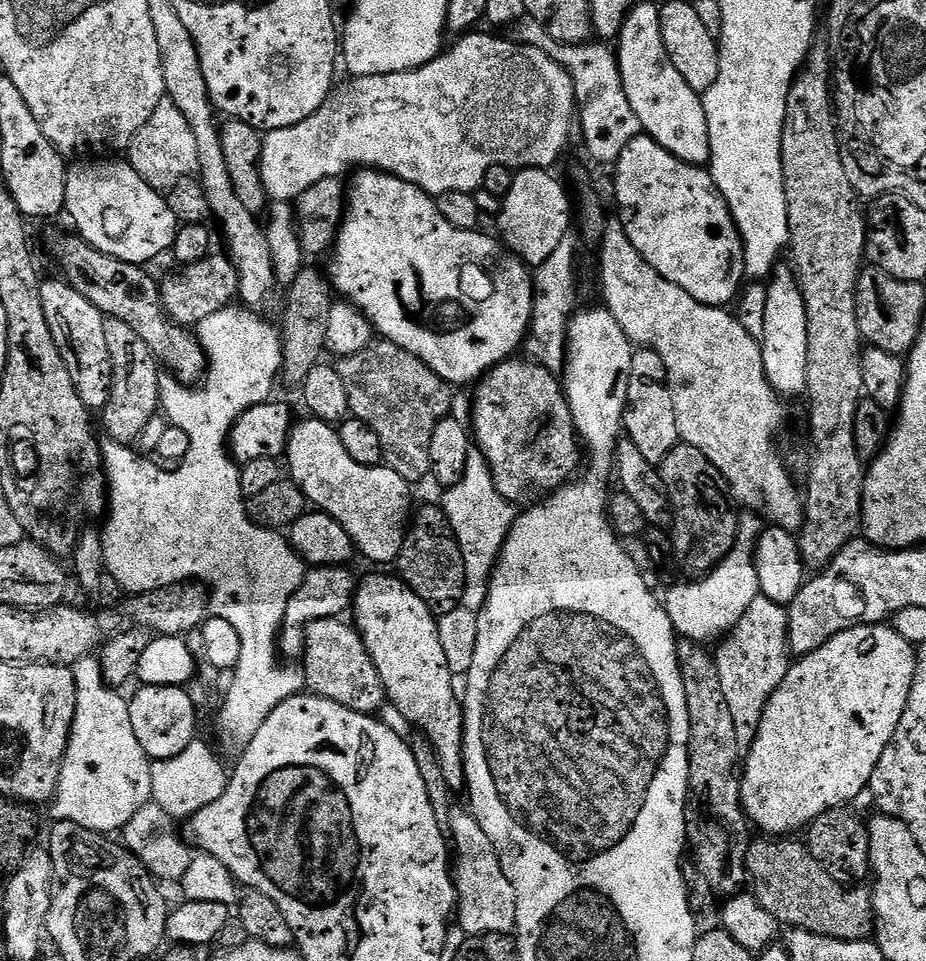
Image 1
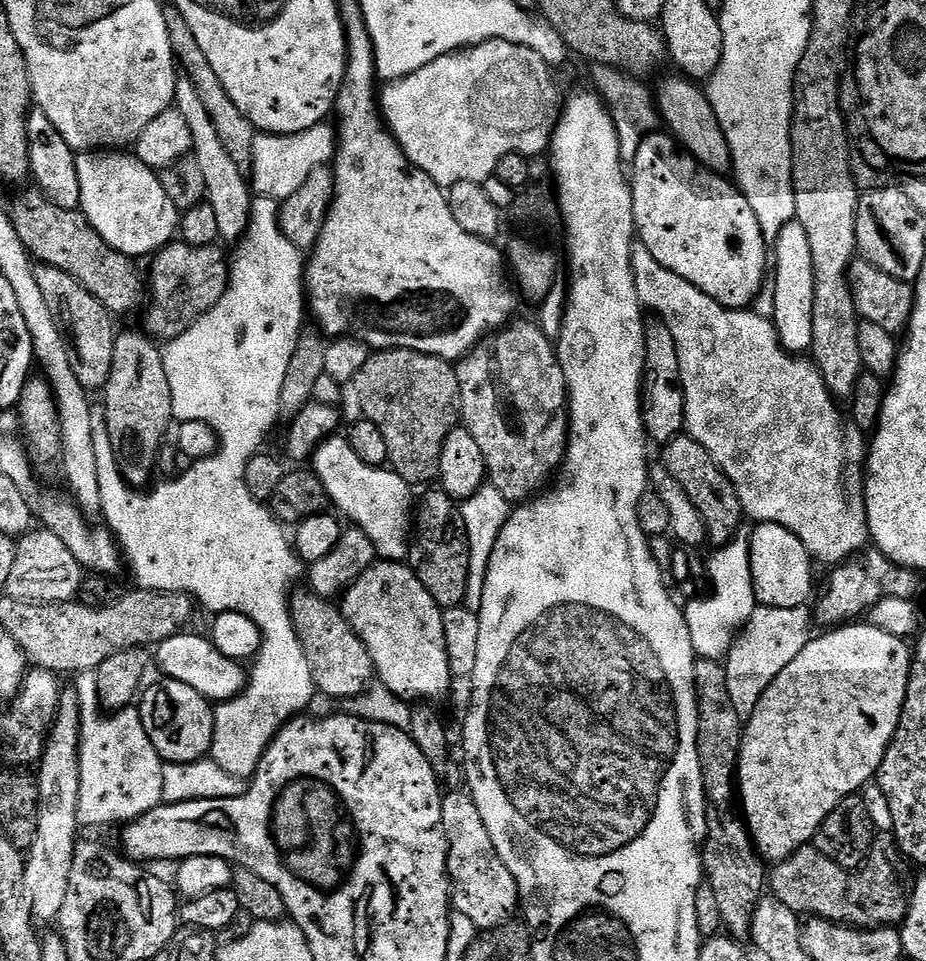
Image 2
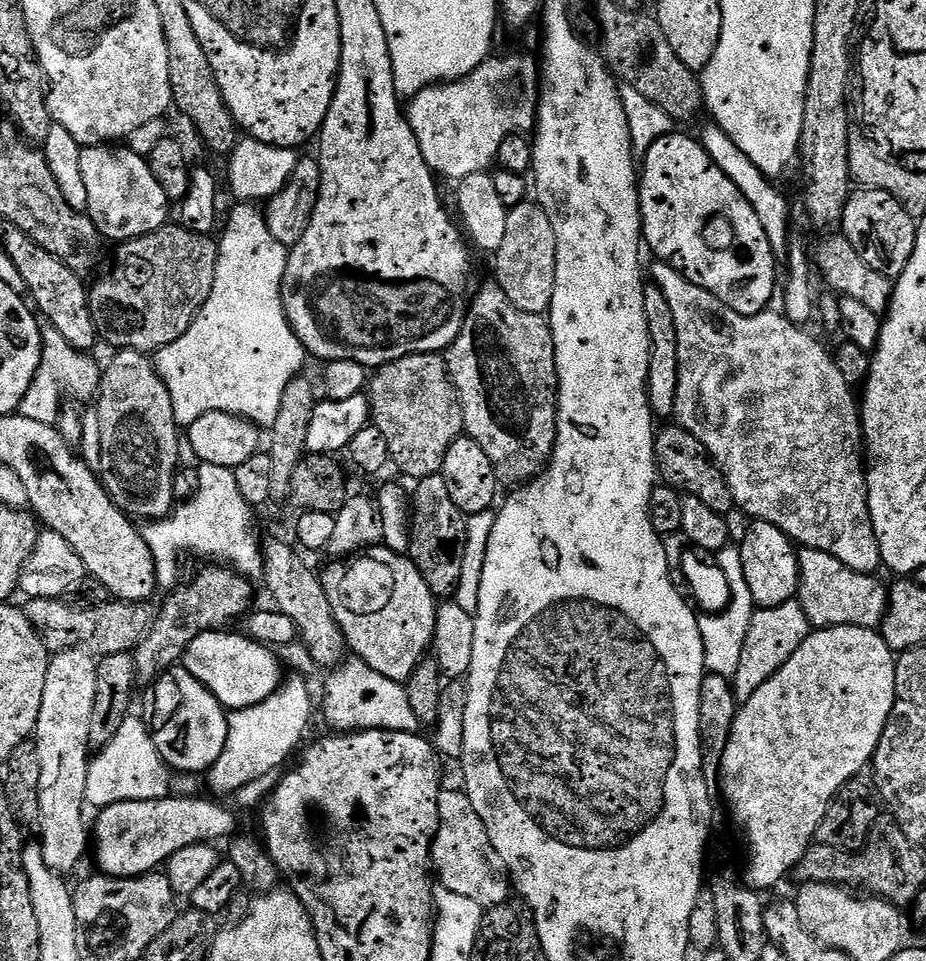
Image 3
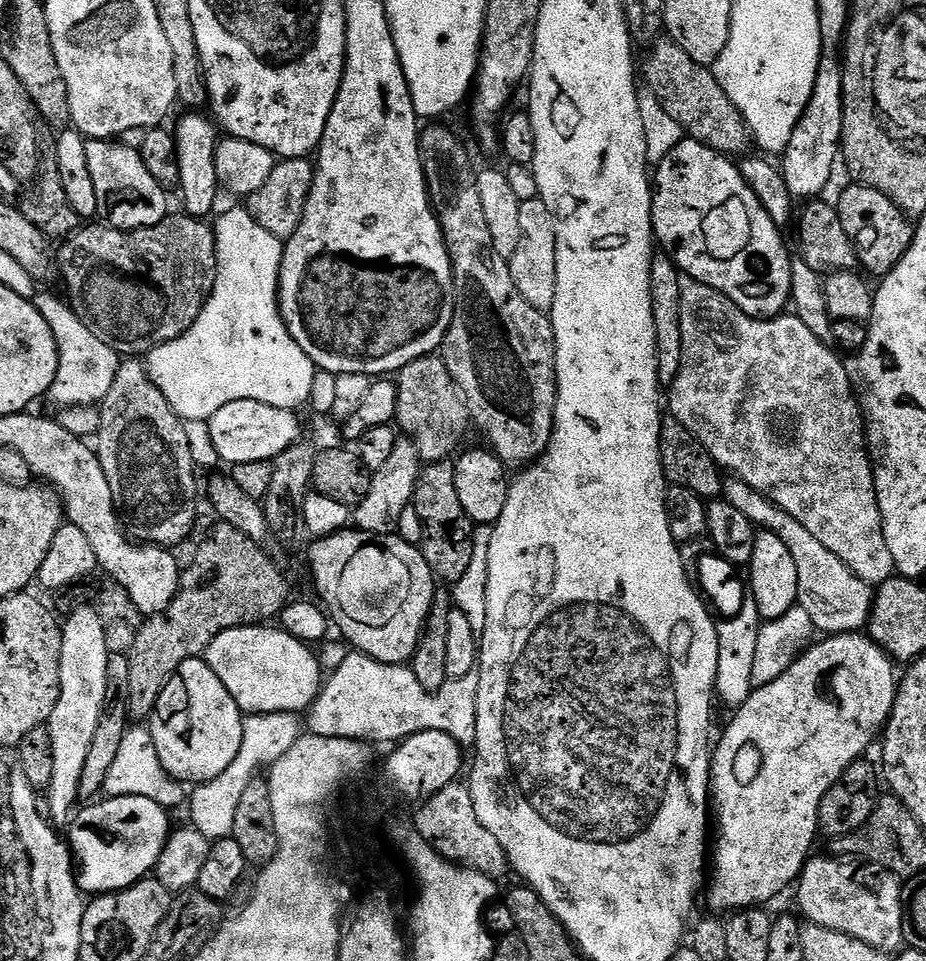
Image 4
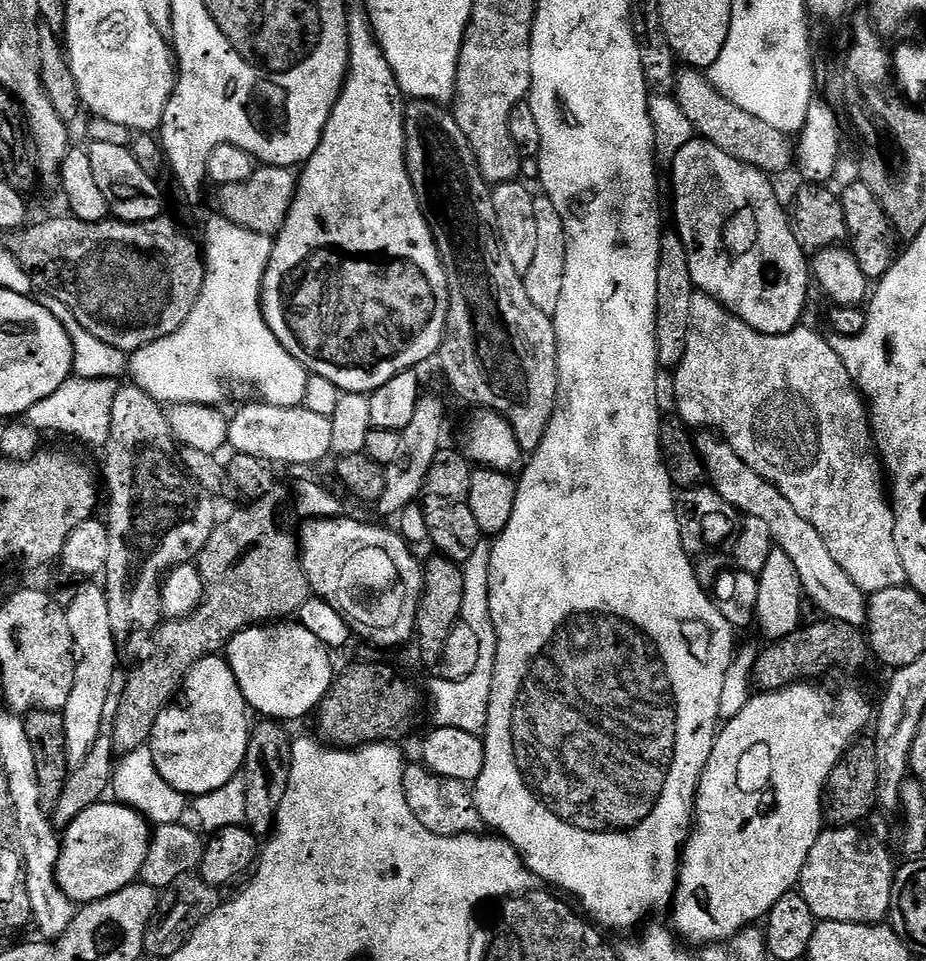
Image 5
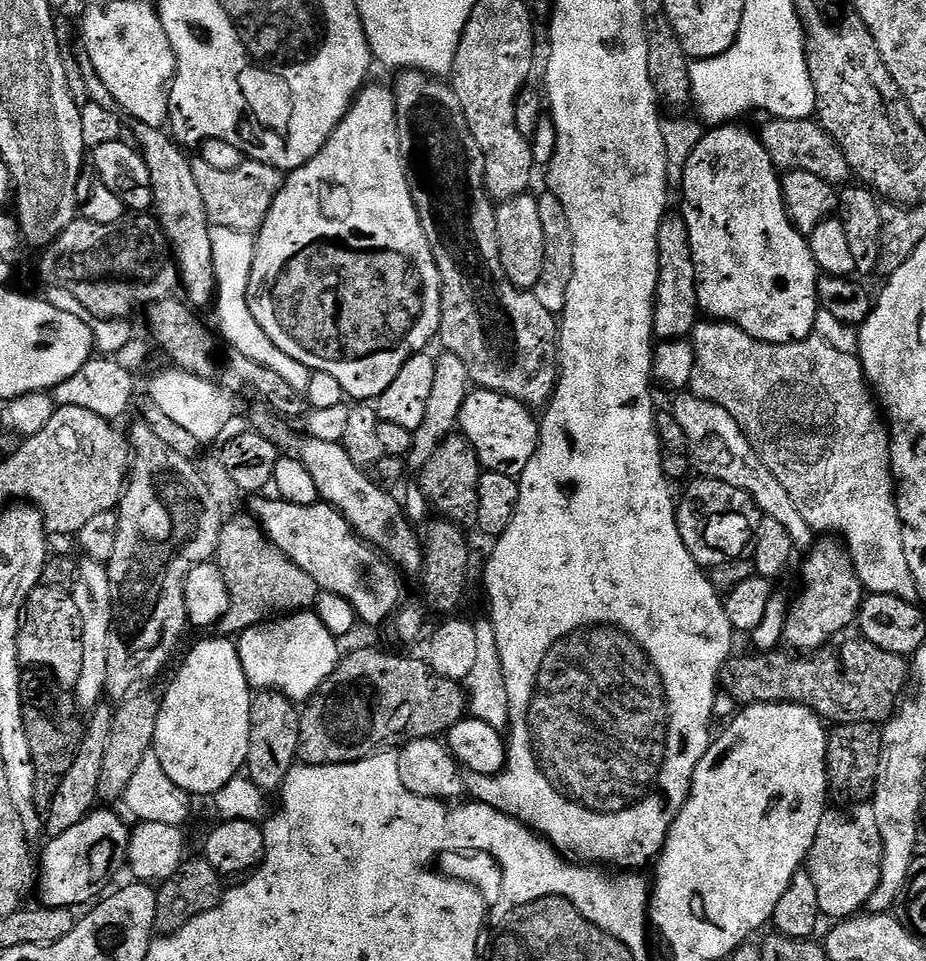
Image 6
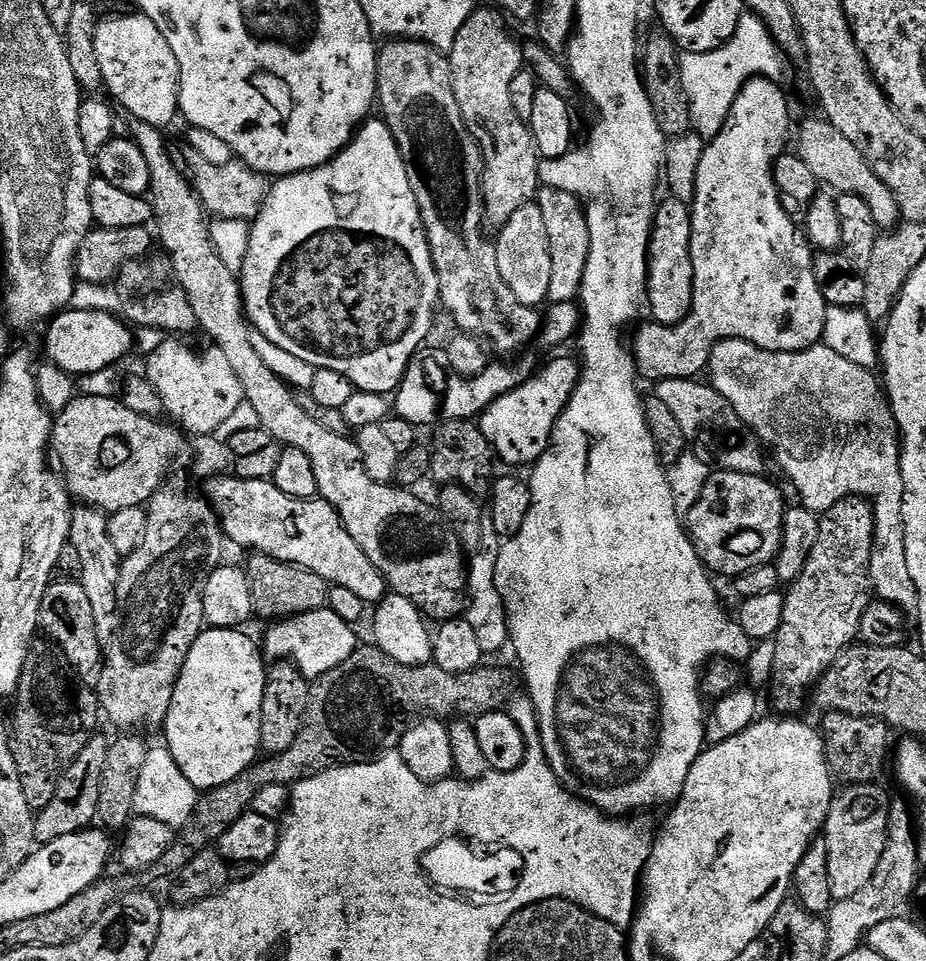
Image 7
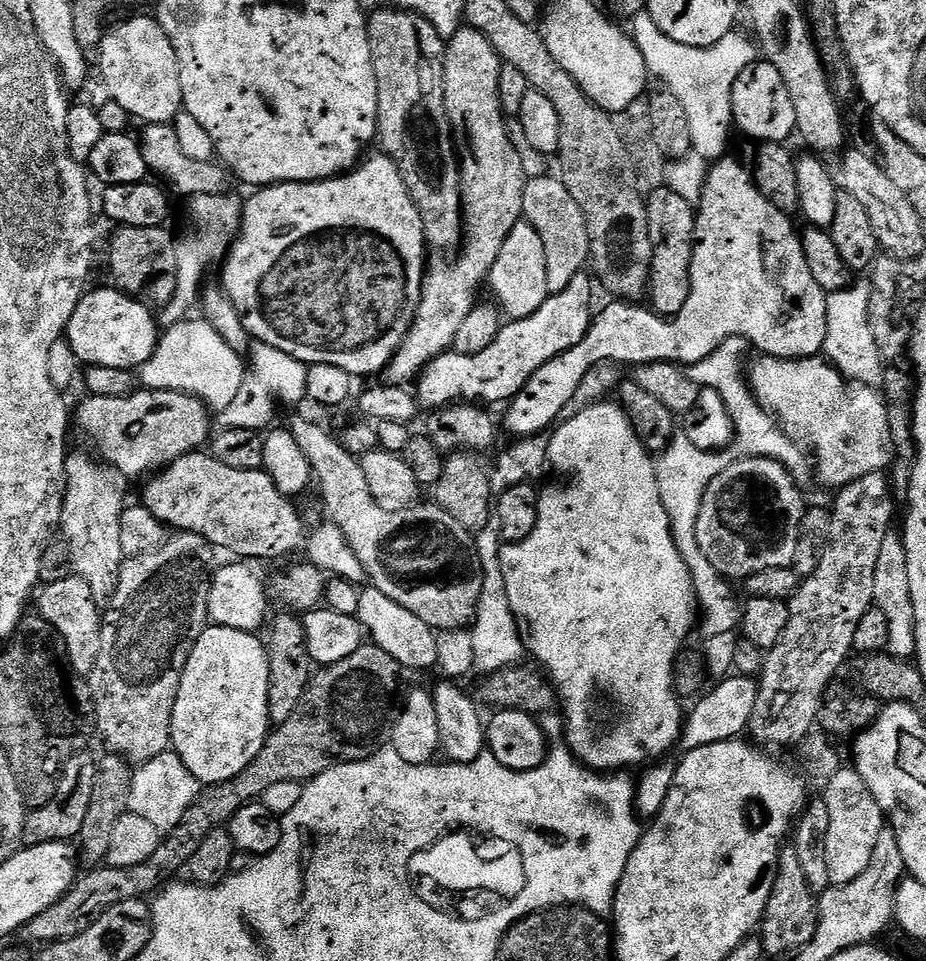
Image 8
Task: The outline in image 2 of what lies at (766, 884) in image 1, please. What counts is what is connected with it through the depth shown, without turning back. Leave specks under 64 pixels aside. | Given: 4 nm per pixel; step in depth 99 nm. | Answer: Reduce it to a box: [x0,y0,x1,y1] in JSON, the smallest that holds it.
[768,833,910,929]

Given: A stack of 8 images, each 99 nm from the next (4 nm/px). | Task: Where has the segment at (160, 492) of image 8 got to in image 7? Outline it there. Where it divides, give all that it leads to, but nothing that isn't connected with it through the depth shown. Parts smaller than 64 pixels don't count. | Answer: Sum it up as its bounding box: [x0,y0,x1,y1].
[206,474,386,606]

